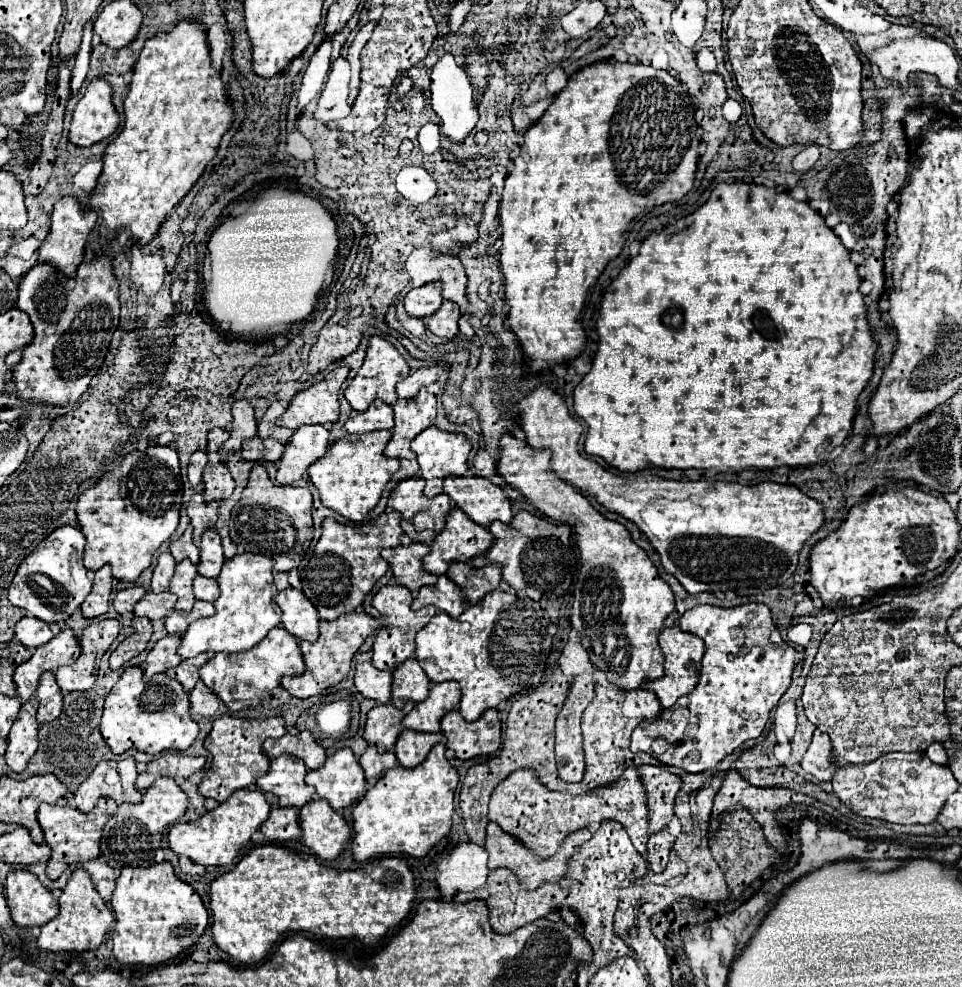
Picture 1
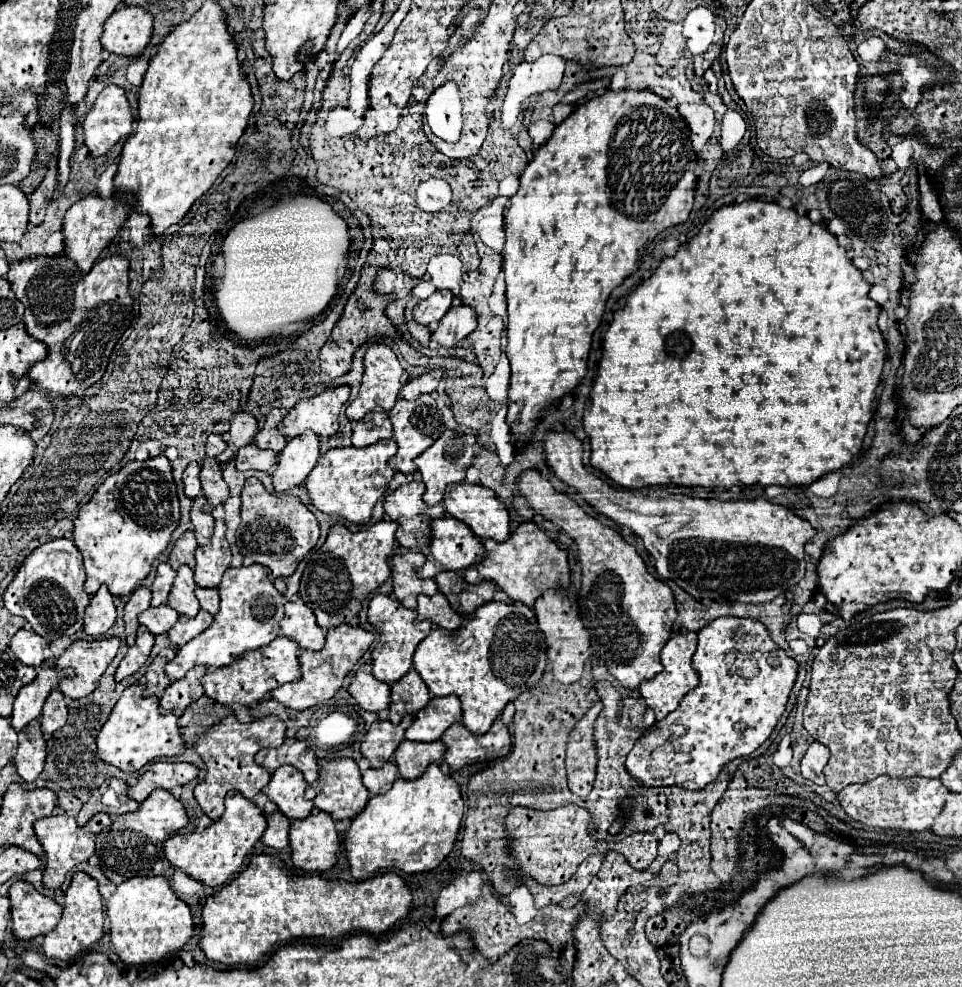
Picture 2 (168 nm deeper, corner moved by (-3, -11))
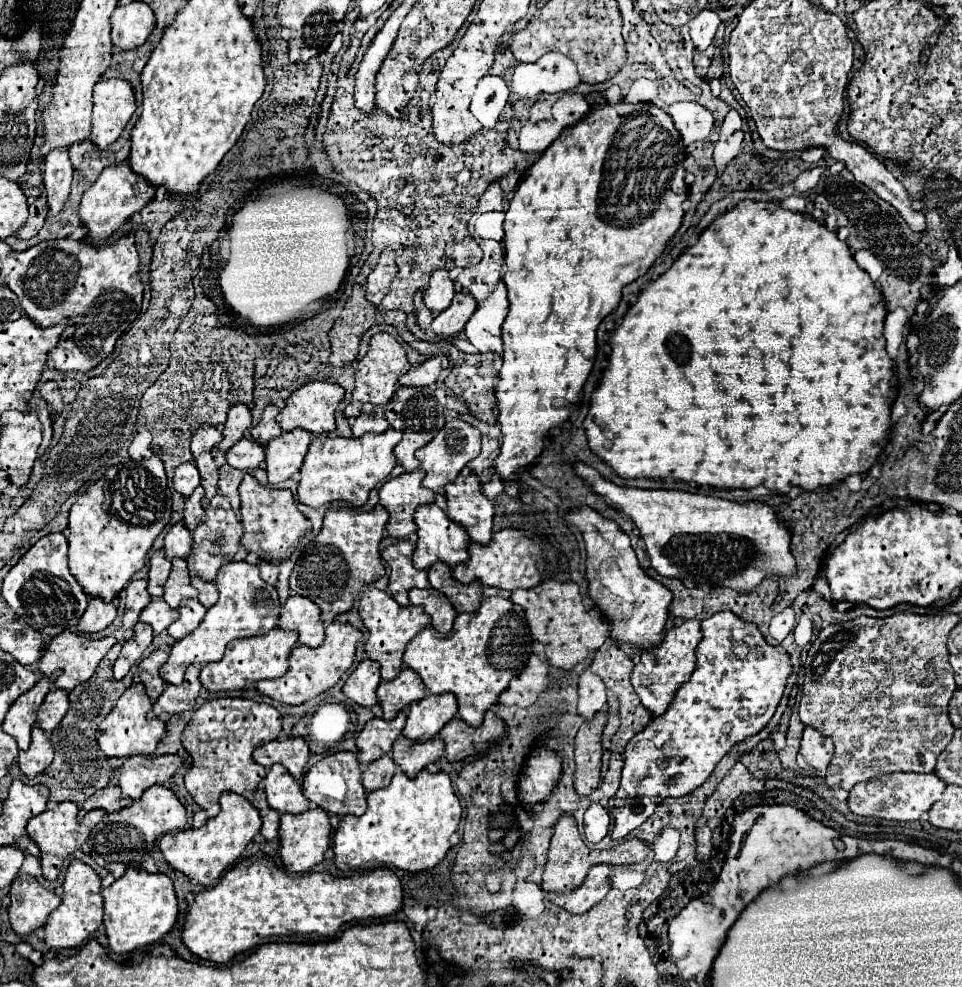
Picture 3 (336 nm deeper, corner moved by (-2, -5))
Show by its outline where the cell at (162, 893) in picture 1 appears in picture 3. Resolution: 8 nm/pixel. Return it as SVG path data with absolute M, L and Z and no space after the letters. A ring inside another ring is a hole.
M129 869L123 877L113 881L107 889L101 889L103 909L105 909L105 931L109 947L115 953L129 953L133 949L145 947L167 935L177 921L177 897L173 891L173 881L163 873L145 873Z

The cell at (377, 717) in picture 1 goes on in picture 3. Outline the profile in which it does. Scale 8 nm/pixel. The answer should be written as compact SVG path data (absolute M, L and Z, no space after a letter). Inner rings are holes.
M401 711L393 721L385 719L371 719L365 723L363 731L357 735L355 743L359 747L359 761L363 765L369 765L371 761L387 755L395 743L395 739L401 735L401 729L405 725L405 713Z

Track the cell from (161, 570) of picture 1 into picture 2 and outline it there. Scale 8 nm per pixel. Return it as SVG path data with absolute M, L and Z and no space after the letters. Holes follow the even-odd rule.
M160 563L156 569L156 579L152 585L152 607L158 607L162 603L166 603L172 583L174 583L176 571L168 565L168 563Z

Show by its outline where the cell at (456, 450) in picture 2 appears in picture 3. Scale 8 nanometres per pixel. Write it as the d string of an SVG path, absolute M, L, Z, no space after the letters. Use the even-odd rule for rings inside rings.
M451 421L453 427L451 429L441 429L433 441L429 441L425 447L417 449L417 459L421 461L421 467L425 469L425 479L423 479L423 487L433 489L435 493L443 493L443 487L451 481L455 481L455 477L459 475L459 471L479 455L481 451L481 433L479 429L475 429L473 425L465 423L465 421Z

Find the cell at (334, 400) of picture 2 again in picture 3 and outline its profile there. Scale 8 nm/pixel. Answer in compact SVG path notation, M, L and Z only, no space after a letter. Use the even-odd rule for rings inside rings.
M305 383L289 395L285 409L277 415L283 431L305 429L309 433L333 433L335 409L343 401L345 389L333 383Z

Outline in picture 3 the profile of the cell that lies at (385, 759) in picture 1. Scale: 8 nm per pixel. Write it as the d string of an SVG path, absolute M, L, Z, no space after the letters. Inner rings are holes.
M383 755L383 759L377 759L375 763L369 763L363 771L363 787L367 791L375 791L381 787L387 787L391 783L391 777L395 775L395 763L389 755Z

